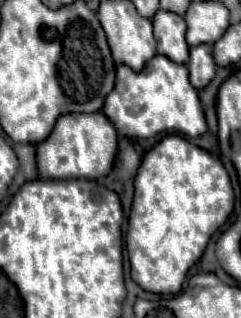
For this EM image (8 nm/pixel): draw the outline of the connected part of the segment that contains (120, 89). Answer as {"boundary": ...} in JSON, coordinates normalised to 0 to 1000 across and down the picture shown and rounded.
{"boundary":[[[639,173],[581,230],[556,230],[531,204],[490,204],[481,267],[456,286],[456,305],[440,305],[423,355],[515,431],[614,437],[680,412],[830,431],[863,406],[822,286],[788,267],[772,204],[739,204],[672,173]]]}

